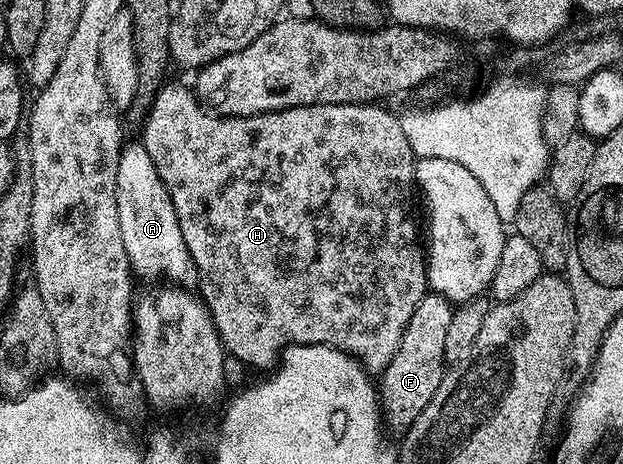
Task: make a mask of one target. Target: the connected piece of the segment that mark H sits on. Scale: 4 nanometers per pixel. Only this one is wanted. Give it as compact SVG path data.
M162 85L161 90L153 98L153 103L149 105L149 114L145 118L145 125L140 131L140 141L145 143L147 152L151 160L155 160L155 168L171 196L171 204L175 204L175 216L179 216L179 228L183 232L183 240L187 244L187 252L191 252L193 269L202 278L201 286L205 289L203 301L209 308L213 316L213 323L221 337L221 344L230 355L233 354L241 362L246 362L249 366L258 366L259 369L268 371L278 365L281 352L288 346L333 346L337 350L342 350L345 354L351 354L366 370L370 372L380 372L391 364L391 356L399 352L399 340L403 340L403 332L407 328L407 320L411 320L411 312L419 304L419 300L427 292L427 254L423 249L423 242L417 239L417 226L413 223L413 190L415 194L415 159L411 144L407 144L407 135L403 133L403 124L400 117L389 110L384 110L381 104L327 104L322 102L320 106L293 106L289 110L273 110L270 114L252 114L249 118L230 118L222 116L216 112L210 112L203 105L200 98L192 89L185 86Z

